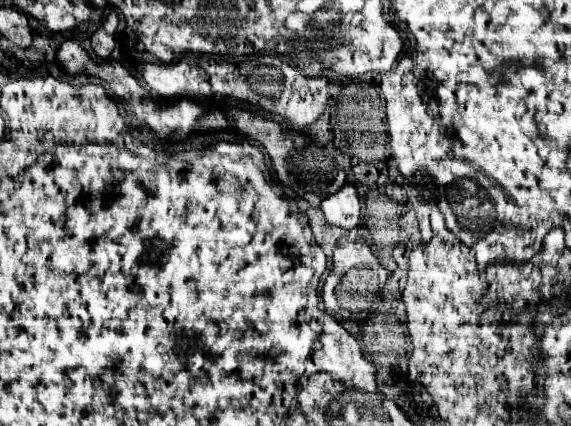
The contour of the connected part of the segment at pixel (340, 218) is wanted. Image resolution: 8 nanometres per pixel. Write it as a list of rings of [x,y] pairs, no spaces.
[[[344,184],[336,194],[326,196],[320,204],[326,220],[344,230],[352,230],[360,224],[360,200],[352,184]]]

